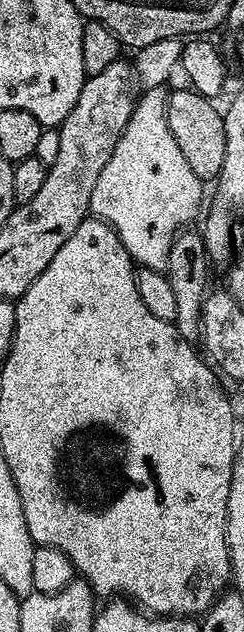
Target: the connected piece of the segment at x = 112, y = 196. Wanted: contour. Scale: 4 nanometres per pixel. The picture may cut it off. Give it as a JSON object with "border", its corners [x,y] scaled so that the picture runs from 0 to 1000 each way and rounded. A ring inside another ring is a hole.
{"border":[[[664,134],[586,141],[566,149],[545,182],[496,220],[480,220],[480,233],[463,233],[447,258],[430,258],[410,280],[398,282],[398,296],[381,296],[373,316],[373,337],[467,362],[557,421],[656,429],[684,424],[693,391],[709,391],[709,378],[787,354],[783,348],[799,342],[820,342],[816,323],[832,318],[840,299],[836,288],[807,277],[791,277],[791,271],[775,271],[775,256],[742,241],[742,233],[725,233],[693,204],[693,188],[680,187],[689,149],[689,142]]]}

